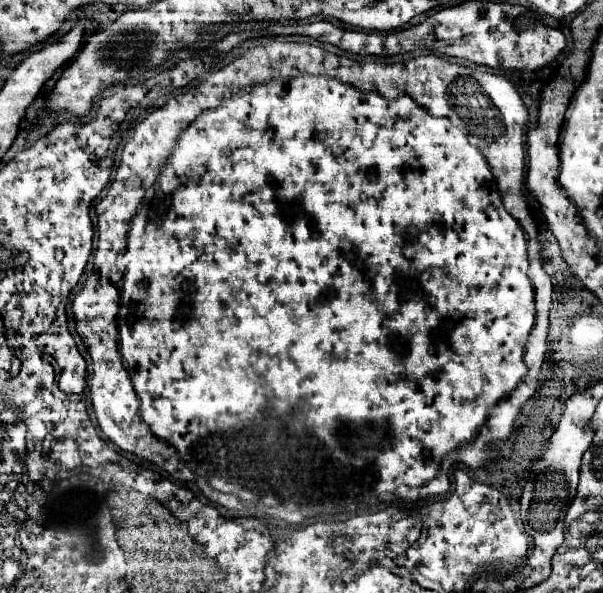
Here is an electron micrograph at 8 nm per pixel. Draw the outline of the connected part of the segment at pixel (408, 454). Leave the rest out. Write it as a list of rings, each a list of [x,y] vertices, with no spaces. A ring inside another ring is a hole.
[[[273,40],[265,46],[249,48],[225,68],[213,72],[199,86],[171,98],[165,106],[161,106],[159,110],[151,112],[145,120],[141,120],[135,126],[131,140],[123,148],[125,154],[121,158],[121,164],[117,168],[113,182],[107,186],[103,198],[95,206],[97,220],[99,220],[99,242],[97,242],[97,252],[93,260],[93,272],[89,274],[83,288],[73,298],[73,316],[77,324],[77,334],[81,336],[93,360],[89,392],[91,392],[93,410],[97,414],[97,422],[103,434],[121,450],[131,452],[139,458],[145,458],[157,464],[159,468],[167,470],[169,474],[175,474],[177,466],[183,460],[195,472],[193,482],[197,484],[197,488],[213,504],[221,505],[221,494],[235,494],[235,496],[253,494],[253,496],[275,496],[275,498],[253,498],[255,502],[263,502],[265,506],[287,506],[287,508],[297,508],[297,510],[301,506],[307,506],[307,512],[275,510],[277,520],[285,520],[287,524],[293,524],[293,526],[301,522],[317,520],[321,516],[337,516],[345,510],[353,512],[355,502],[365,504],[367,498],[379,496],[383,492],[395,492],[399,486],[419,488],[425,484],[421,488],[425,494],[413,494],[413,490],[403,492],[403,498],[407,500],[441,496],[445,494],[445,476],[449,470],[449,460],[445,460],[441,466],[443,456],[473,440],[475,444],[459,448],[459,462],[467,464],[471,470],[483,468],[489,460],[497,458],[497,450],[493,448],[493,444],[505,442],[511,436],[515,418],[521,406],[537,392],[539,380],[533,374],[541,372],[541,366],[545,362],[545,352],[547,352],[547,326],[549,326],[553,284],[543,270],[541,244],[537,240],[537,226],[529,214],[527,200],[523,194],[526,172],[524,134],[529,114],[513,82],[507,76],[497,76],[487,70],[481,70],[481,66],[473,66],[473,68],[459,66],[459,64],[447,62],[433,54],[413,58],[403,64],[391,64],[391,66],[385,63],[385,57],[364,57],[367,62],[355,62],[355,60],[325,52],[323,48],[313,46],[313,44]],[[389,82],[395,82],[397,90],[403,90],[405,94],[397,98],[385,98],[385,96],[391,96]],[[125,248],[131,256],[131,262],[123,276],[123,266],[119,266],[119,258],[125,256]],[[121,278],[123,278],[123,292],[119,294],[117,282]]]

